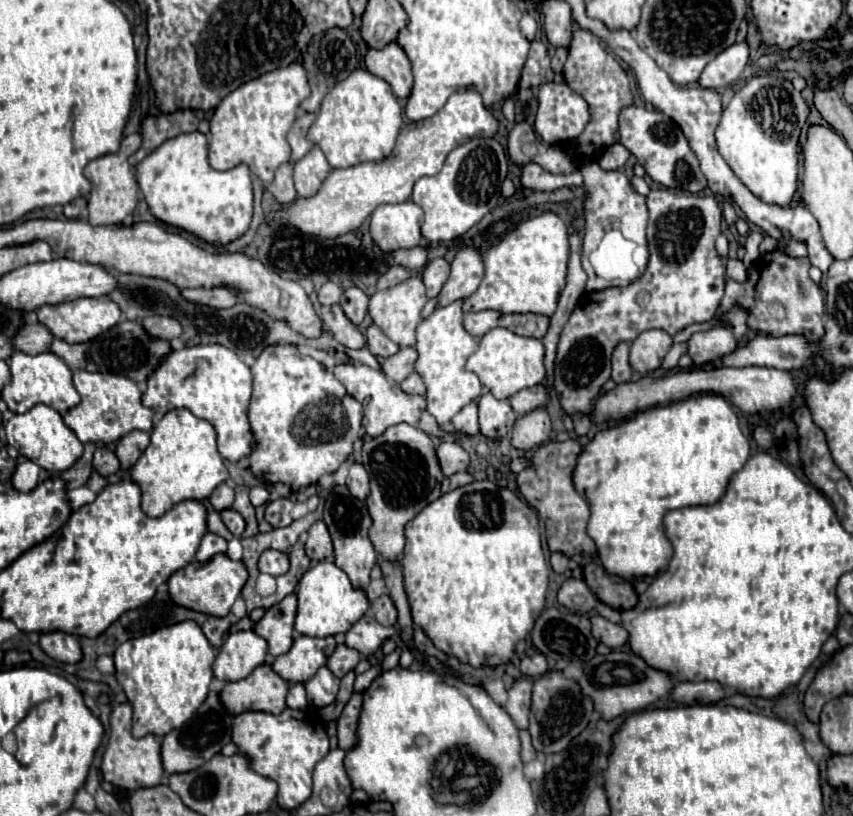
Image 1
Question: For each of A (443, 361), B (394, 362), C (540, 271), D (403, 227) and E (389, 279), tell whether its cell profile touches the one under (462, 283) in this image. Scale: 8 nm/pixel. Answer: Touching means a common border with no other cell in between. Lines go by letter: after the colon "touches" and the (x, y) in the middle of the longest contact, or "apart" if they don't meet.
A: touches (450, 303)
B: apart
C: touches (481, 278)
D: apart
E: apart

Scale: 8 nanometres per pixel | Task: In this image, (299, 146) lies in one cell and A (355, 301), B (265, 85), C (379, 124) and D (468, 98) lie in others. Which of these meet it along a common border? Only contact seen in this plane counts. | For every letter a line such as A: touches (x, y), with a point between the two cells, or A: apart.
A: apart
B: touches (289, 146)
C: touches (308, 129)
D: apart

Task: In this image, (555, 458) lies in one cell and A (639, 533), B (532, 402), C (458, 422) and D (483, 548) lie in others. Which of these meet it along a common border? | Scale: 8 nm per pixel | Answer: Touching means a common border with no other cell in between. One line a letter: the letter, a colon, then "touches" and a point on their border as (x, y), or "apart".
A: touches (586, 524)
B: apart
C: apart
D: touches (529, 505)

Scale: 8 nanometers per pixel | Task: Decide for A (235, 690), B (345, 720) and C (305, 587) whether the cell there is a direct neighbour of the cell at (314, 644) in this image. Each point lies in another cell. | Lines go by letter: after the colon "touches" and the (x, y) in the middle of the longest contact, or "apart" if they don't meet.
A: touches (279, 675)
B: apart
C: touches (315, 636)

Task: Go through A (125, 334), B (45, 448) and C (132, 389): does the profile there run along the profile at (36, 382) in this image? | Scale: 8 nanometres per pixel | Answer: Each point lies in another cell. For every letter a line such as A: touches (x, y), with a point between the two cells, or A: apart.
A: touches (61, 359)
B: touches (39, 403)
C: touches (75, 391)

